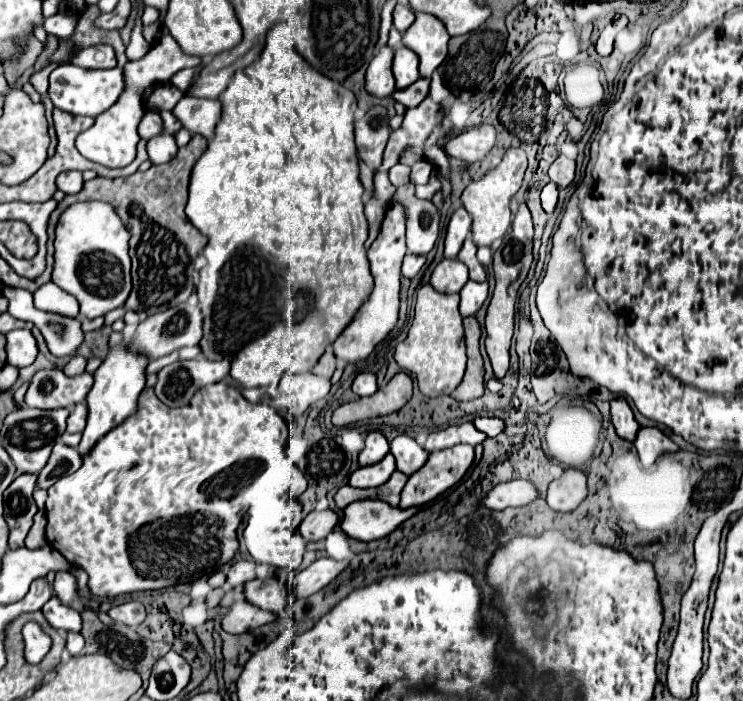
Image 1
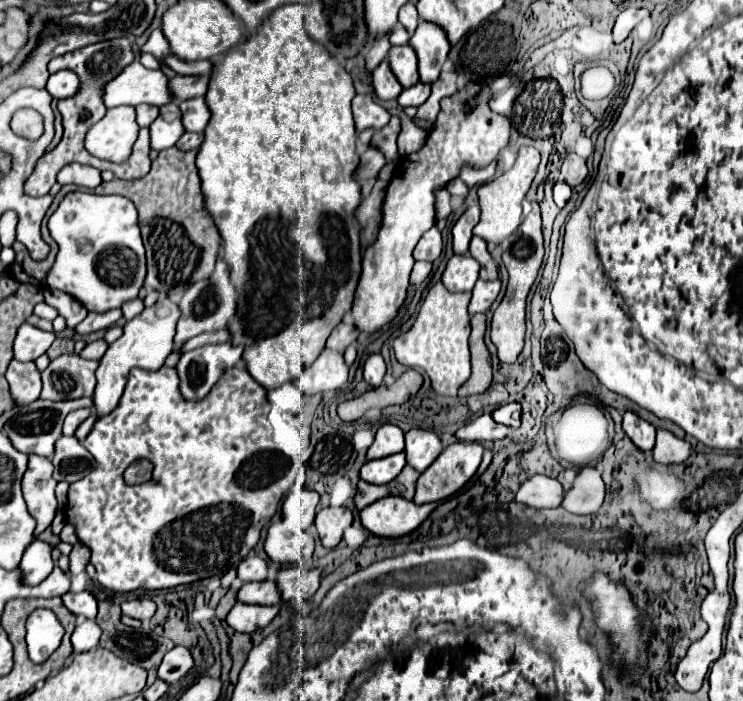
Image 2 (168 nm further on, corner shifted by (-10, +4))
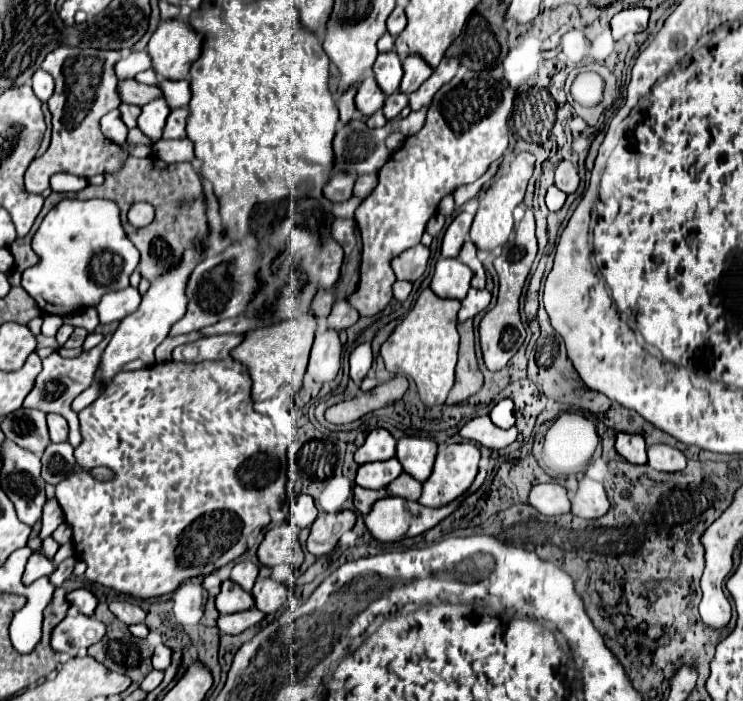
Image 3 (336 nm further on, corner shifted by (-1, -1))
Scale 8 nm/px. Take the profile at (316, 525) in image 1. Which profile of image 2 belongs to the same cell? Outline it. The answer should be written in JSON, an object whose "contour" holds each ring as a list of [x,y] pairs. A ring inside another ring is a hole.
{"contour":[[[322,508],[316,514],[316,528],[324,548],[336,548],[344,530],[354,522],[354,514],[348,508]]]}

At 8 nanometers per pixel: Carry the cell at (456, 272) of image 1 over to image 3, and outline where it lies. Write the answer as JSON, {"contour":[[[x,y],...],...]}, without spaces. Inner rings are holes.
{"contour":[[[439,259],[431,279],[431,289],[439,297],[465,299],[473,273],[459,259]]]}

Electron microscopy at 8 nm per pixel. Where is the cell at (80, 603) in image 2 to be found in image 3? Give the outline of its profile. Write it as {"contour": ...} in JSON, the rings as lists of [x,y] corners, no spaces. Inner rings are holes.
{"contour":[[[75,589],[75,591],[67,593],[67,601],[71,605],[75,605],[79,609],[79,613],[83,613],[83,615],[93,615],[93,611],[97,607],[97,597],[87,589]]]}

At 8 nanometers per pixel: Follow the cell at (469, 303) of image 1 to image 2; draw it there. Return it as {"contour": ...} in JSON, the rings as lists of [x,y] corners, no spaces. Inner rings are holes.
{"contour":[[[478,280],[472,290],[472,300],[468,306],[470,316],[474,316],[478,312],[486,312],[492,306],[492,302],[496,300],[498,292],[500,292],[500,280],[494,280],[494,282]]]}

